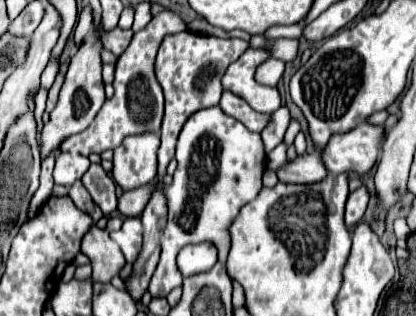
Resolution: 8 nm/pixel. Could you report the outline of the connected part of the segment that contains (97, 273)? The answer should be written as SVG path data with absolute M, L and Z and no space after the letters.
M118 216L110 217L106 229L98 229L92 225L86 235L82 237L80 251L90 257L92 261L92 279L108 283L124 265L120 247L110 239L110 231L119 230L122 219Z

